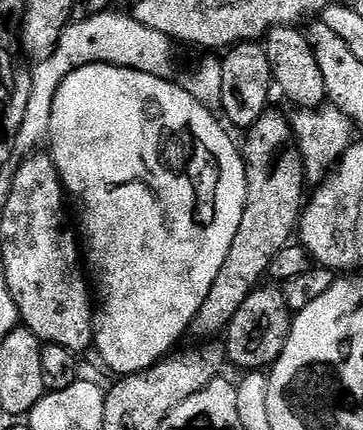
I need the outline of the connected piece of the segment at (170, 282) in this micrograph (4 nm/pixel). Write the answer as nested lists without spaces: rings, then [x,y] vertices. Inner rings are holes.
[[[111,64],[80,66],[80,70],[68,74],[60,90],[56,90],[48,152],[54,158],[54,164],[62,179],[62,187],[66,189],[69,199],[73,203],[75,200],[82,207],[80,240],[84,245],[84,264],[93,287],[97,291],[99,288],[103,296],[102,305],[97,305],[94,317],[93,347],[98,348],[103,362],[112,371],[118,372],[117,374],[131,376],[133,372],[143,372],[145,368],[151,368],[175,347],[173,344],[182,335],[187,335],[194,315],[200,310],[204,298],[208,298],[208,290],[212,290],[212,282],[216,282],[216,274],[220,274],[220,266],[224,266],[228,258],[228,250],[232,250],[236,230],[240,230],[240,222],[244,218],[248,182],[246,162],[239,145],[234,145],[233,138],[222,129],[221,123],[223,124],[223,121],[211,109],[205,108],[195,96],[188,94],[181,83],[173,79],[161,80],[158,76],[144,74],[134,68],[117,68]]]

